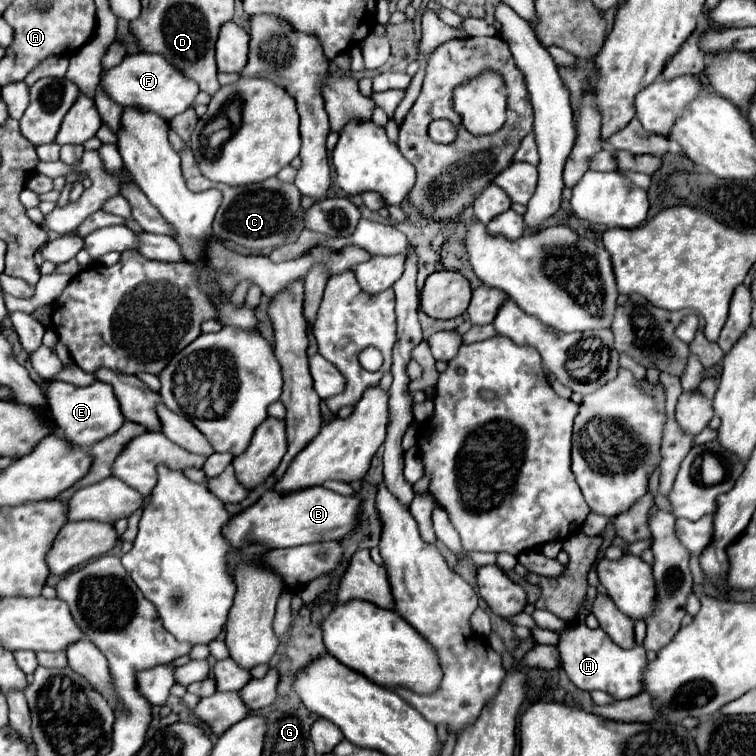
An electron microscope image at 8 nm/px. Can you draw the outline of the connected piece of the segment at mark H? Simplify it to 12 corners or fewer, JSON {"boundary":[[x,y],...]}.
{"boundary":[[586,624],[560,632],[560,658],[582,690],[616,700],[644,690],[646,650]]}

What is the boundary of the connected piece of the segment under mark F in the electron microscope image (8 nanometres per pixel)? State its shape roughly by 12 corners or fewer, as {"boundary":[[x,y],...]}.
{"boundary":[[160,54],[124,56],[102,72],[106,96],[166,122],[196,84]]}

